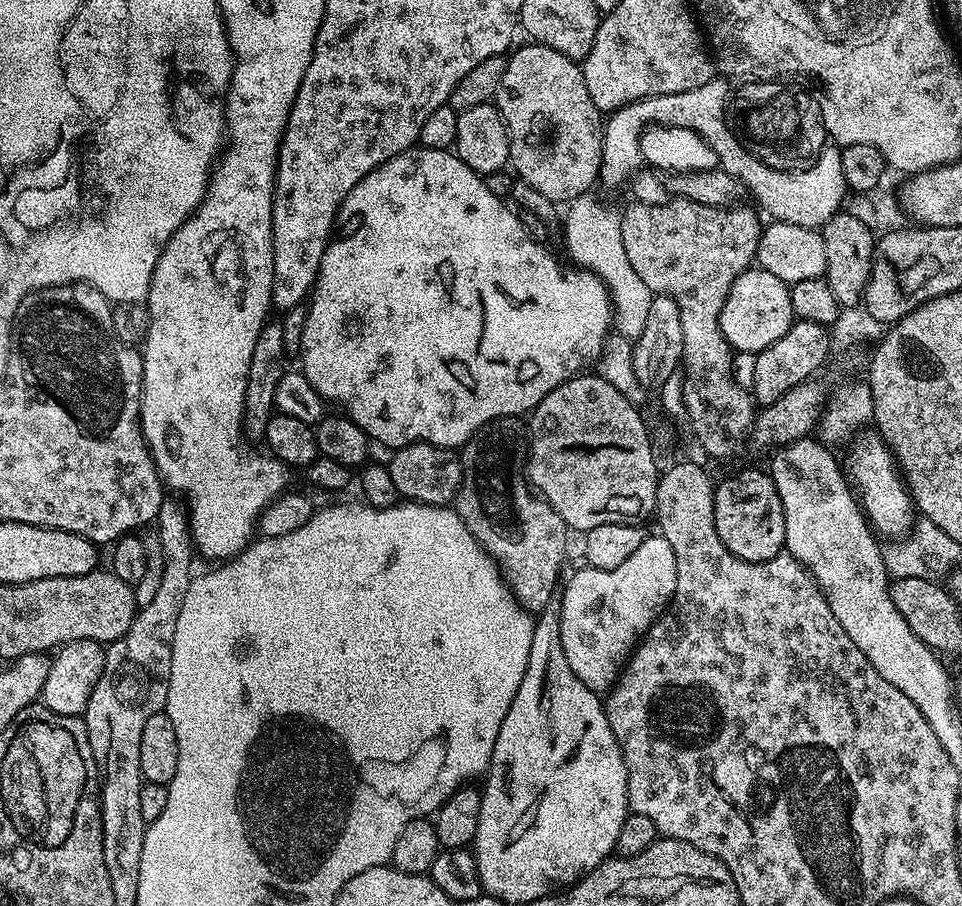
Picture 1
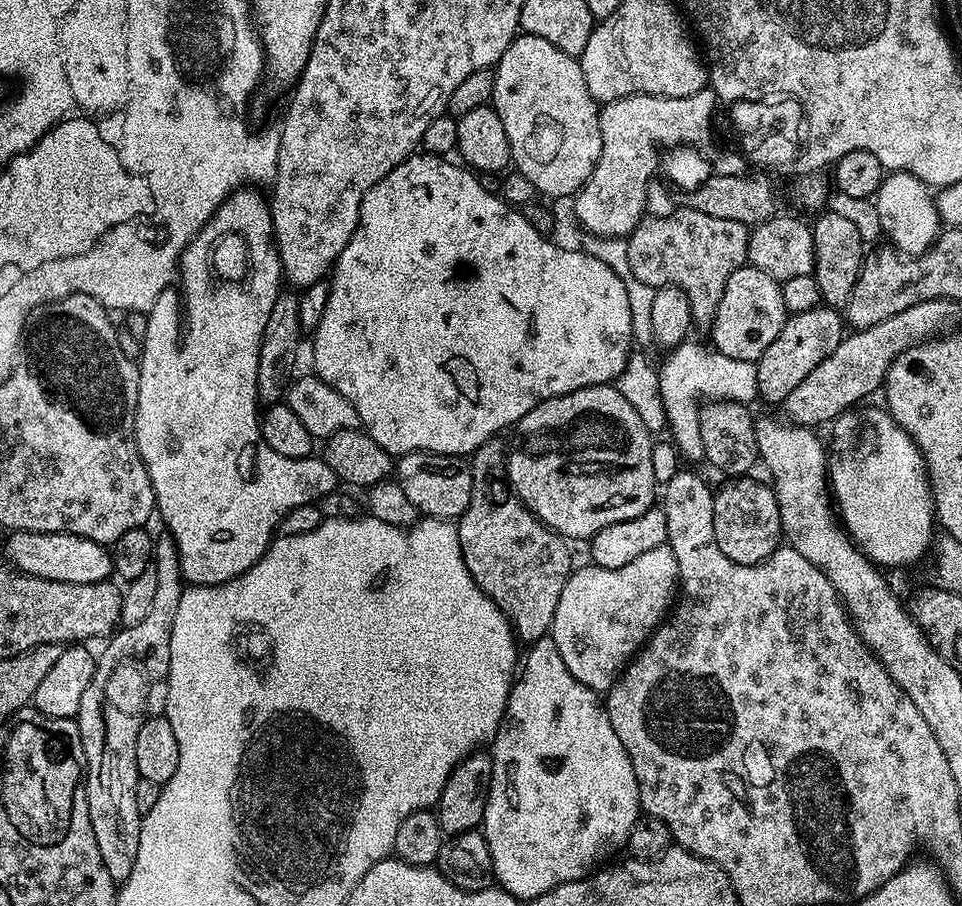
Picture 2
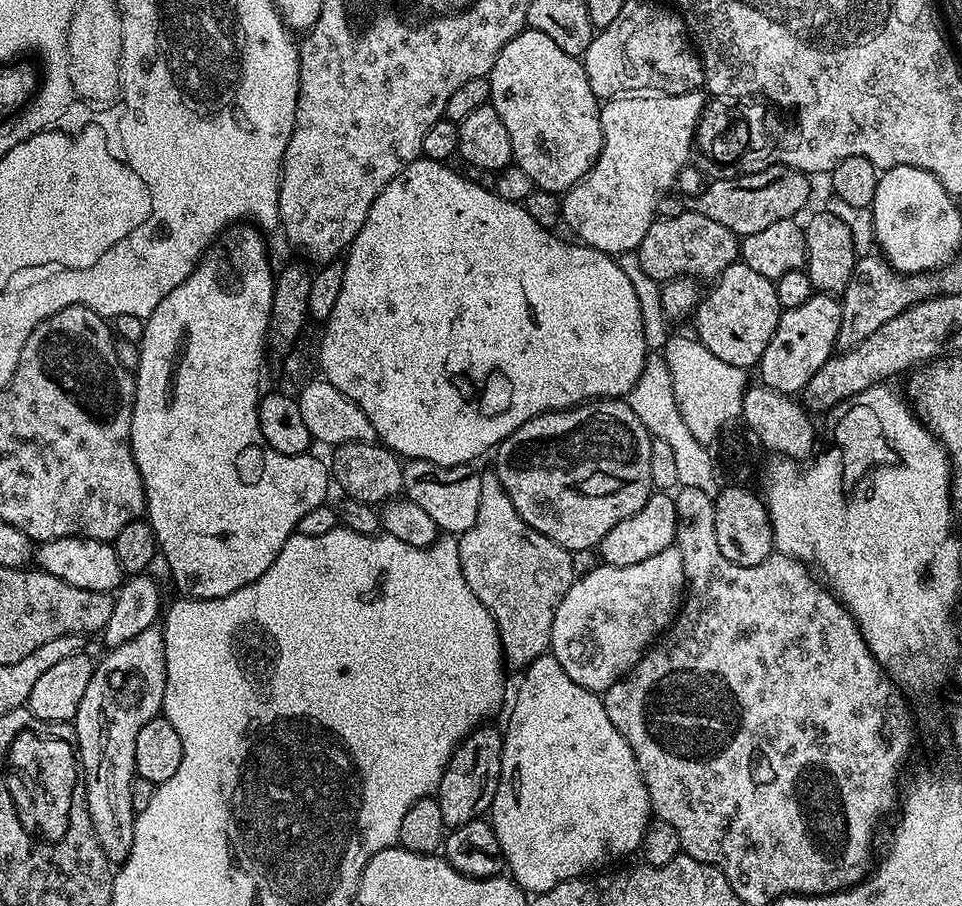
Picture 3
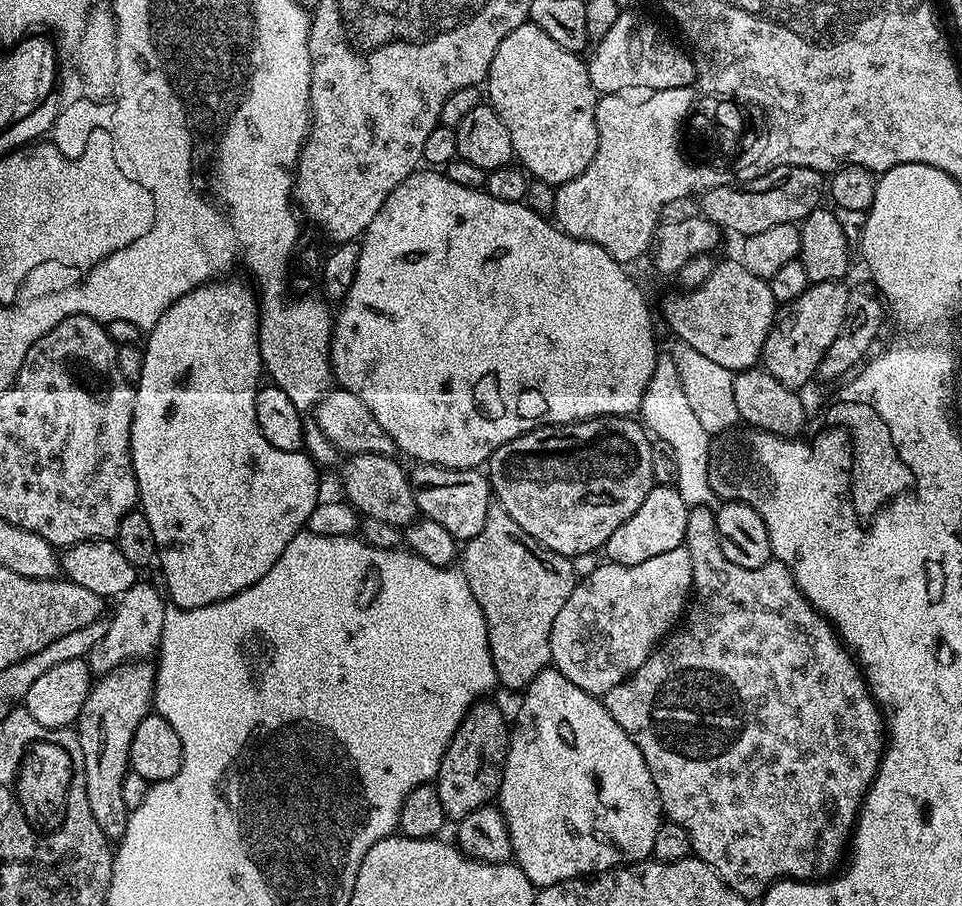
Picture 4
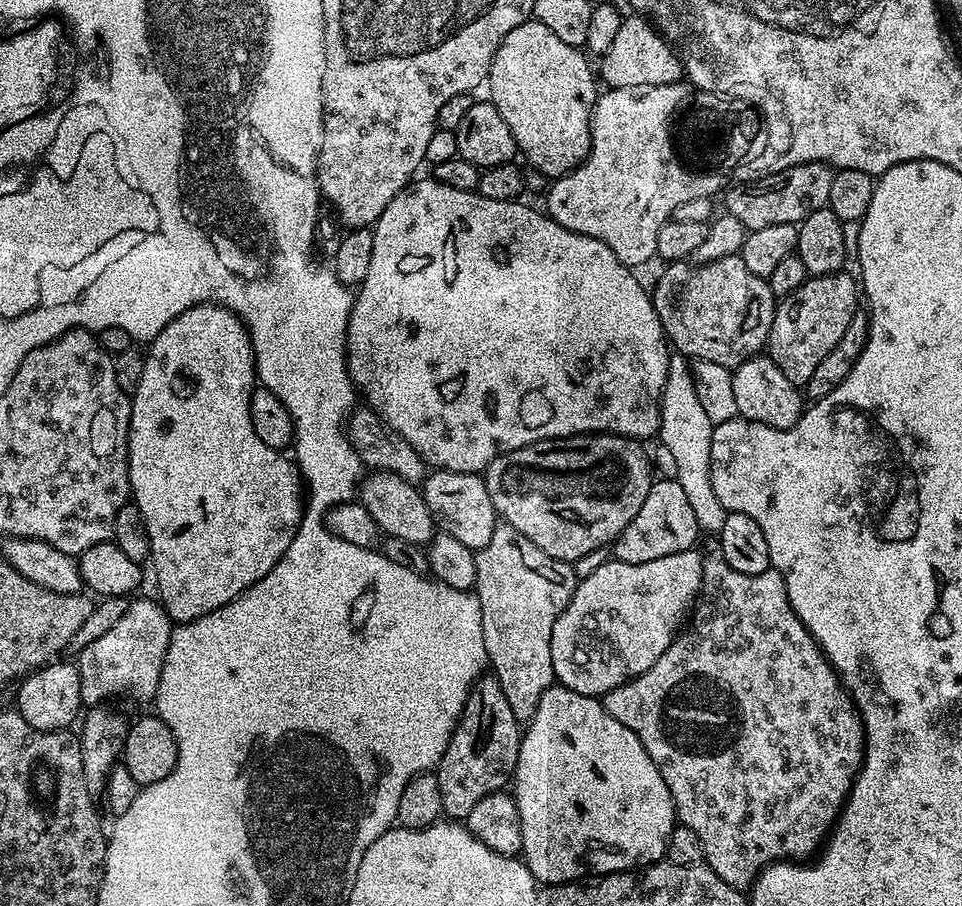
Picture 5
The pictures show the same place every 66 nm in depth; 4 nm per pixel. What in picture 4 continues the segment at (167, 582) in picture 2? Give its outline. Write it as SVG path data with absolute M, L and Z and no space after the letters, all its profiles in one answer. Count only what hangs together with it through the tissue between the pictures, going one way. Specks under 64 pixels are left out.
M148 662L119 664L113 672L105 672L93 683L80 711L78 751L84 760L86 798L94 814L94 822L109 842L124 837L130 810L122 802L122 782L130 770L130 738L138 730L138 722L150 715L154 708L156 669Z

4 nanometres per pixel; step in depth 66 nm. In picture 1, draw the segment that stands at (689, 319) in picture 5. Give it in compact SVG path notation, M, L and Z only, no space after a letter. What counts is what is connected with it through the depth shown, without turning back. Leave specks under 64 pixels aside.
M759 266L747 268L745 272L738 274L738 278L734 278L734 286L730 286L730 294L726 294L726 302L720 315L720 329L733 353L758 353L766 350L766 346L778 342L778 338L782 338L782 334L790 330L792 323L794 317L790 306L790 287L782 282L782 278L774 278L770 270Z

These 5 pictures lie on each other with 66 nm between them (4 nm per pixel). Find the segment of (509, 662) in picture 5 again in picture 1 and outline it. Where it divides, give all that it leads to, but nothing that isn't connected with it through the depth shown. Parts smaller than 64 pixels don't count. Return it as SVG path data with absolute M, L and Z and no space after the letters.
M504 416L501 420L492 420L486 426L482 426L477 430L477 432L464 443L464 447L459 449L460 461L462 462L462 478L464 481L460 484L460 492L455 498L454 507L456 513L462 518L462 522L470 530L472 537L474 537L475 540L482 545L485 552L495 560L496 567L500 569L500 575L504 577L504 583L507 584L508 589L512 591L513 598L518 601L521 608L533 614L539 614L546 606L546 602L550 602L550 598L557 595L558 585L561 583L560 567L566 564L566 553L569 549L568 533L570 529L568 525L564 523L564 519L562 519L543 498L534 494L533 489L526 479L526 456L524 453L526 448L526 428L523 423L520 423L521 421L514 416Z

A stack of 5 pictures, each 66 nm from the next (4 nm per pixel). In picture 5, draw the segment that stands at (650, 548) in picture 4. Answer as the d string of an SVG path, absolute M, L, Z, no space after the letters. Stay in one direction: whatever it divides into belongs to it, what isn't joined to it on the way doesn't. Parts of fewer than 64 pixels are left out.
M656 478L646 494L646 502L642 502L638 514L630 518L630 526L622 530L622 534L611 545L610 552L615 559L627 564L654 562L654 558L666 558L666 554L678 554L688 548L696 548L701 536L698 518L694 518L694 510L686 499L686 490L682 490L680 481L675 478Z

